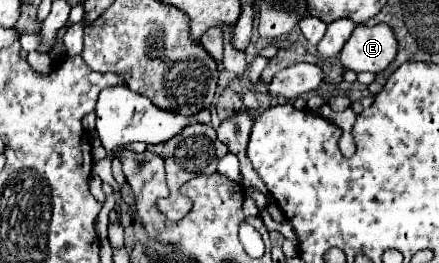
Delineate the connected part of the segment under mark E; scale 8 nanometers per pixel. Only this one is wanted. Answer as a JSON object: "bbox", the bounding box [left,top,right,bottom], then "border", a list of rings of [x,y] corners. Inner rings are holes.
{"bbox":[339,23,397,73],"border":[[[377,23],[373,27],[357,25],[341,49],[339,57],[345,69],[355,73],[371,71],[379,73],[389,67],[397,55],[397,39],[393,27],[387,23]]]}

